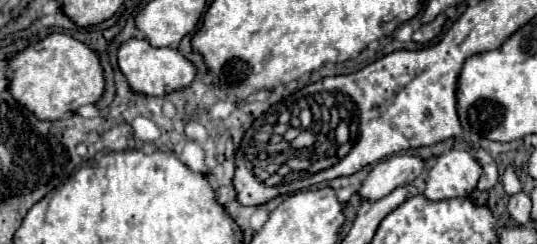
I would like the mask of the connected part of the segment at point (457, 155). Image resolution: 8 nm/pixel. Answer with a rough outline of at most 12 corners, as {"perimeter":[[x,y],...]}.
{"perimeter":[[451,148],[429,170],[429,200],[469,196],[481,164]]}

